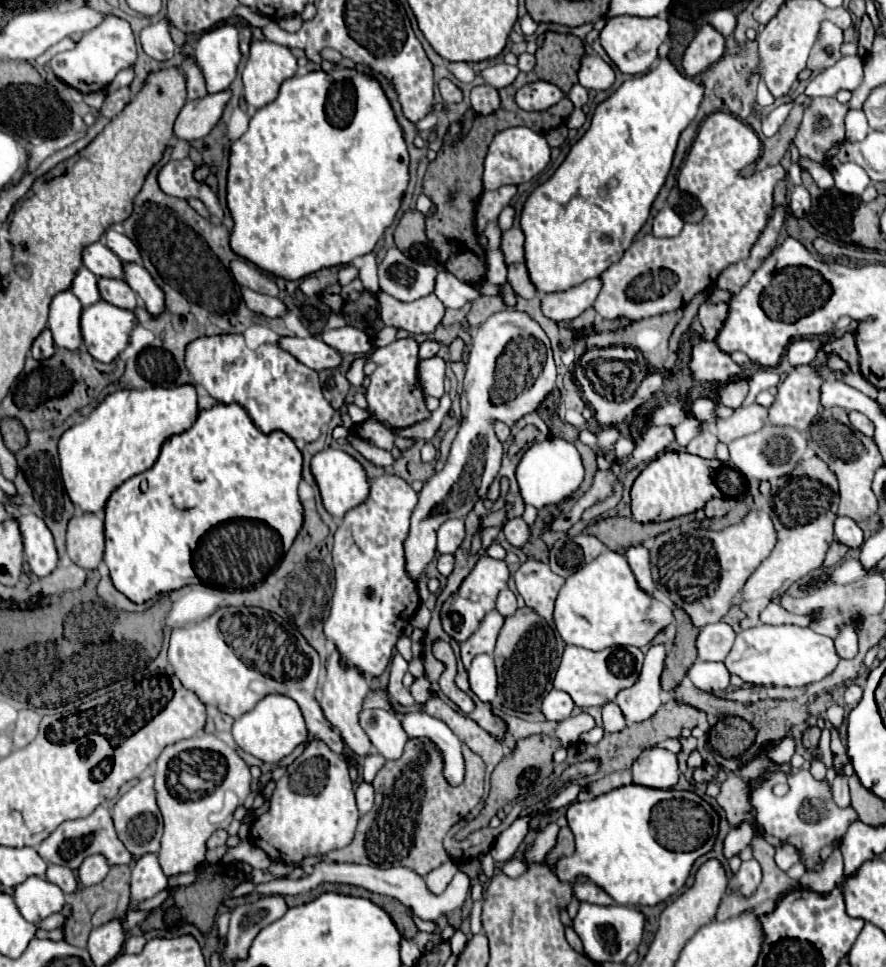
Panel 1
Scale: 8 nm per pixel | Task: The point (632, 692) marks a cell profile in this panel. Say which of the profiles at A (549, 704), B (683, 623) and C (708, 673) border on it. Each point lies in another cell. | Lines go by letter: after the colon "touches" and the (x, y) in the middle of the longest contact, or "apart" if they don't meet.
A: apart
B: touches (662, 672)
C: apart

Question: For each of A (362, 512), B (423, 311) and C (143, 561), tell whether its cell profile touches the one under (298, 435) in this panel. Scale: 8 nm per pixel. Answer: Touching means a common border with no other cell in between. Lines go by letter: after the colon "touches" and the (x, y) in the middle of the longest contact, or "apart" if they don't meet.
A: apart
B: apart
C: touches (254, 422)

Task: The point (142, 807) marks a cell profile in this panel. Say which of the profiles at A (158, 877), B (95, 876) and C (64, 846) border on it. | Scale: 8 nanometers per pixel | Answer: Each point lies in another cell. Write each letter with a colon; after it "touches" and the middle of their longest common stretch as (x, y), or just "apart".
A: touches (144, 854)
B: apart
C: touches (120, 839)

